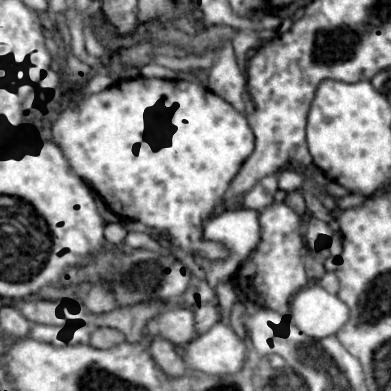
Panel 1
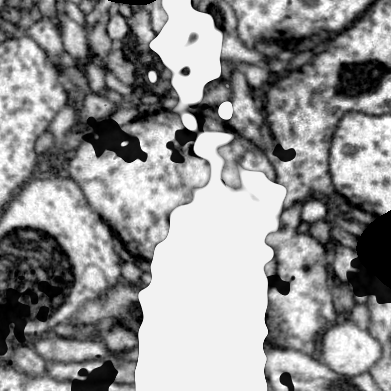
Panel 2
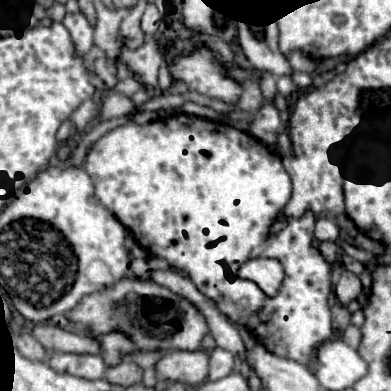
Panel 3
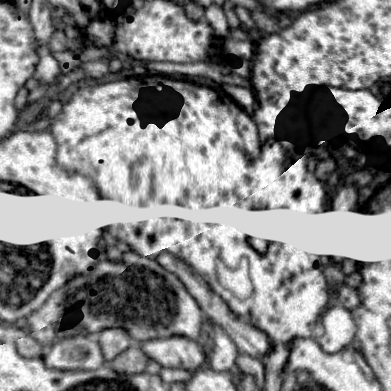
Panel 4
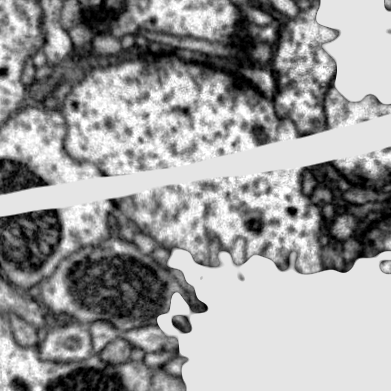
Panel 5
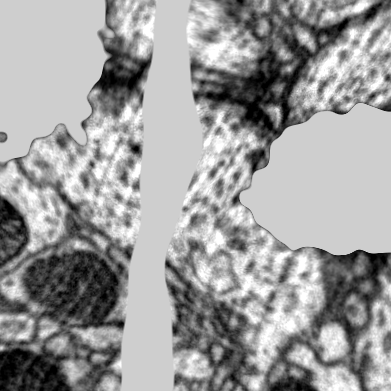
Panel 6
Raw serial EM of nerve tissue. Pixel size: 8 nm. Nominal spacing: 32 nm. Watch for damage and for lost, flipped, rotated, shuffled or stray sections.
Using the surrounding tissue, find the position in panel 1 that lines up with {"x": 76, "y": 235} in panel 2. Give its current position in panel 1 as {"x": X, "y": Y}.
{"x": 55, "y": 199}

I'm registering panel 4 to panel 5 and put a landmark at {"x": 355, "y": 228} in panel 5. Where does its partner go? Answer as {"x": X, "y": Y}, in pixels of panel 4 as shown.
{"x": 358, "y": 197}

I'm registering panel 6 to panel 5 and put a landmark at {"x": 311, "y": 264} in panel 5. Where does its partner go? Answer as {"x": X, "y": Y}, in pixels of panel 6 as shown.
{"x": 312, "y": 281}

